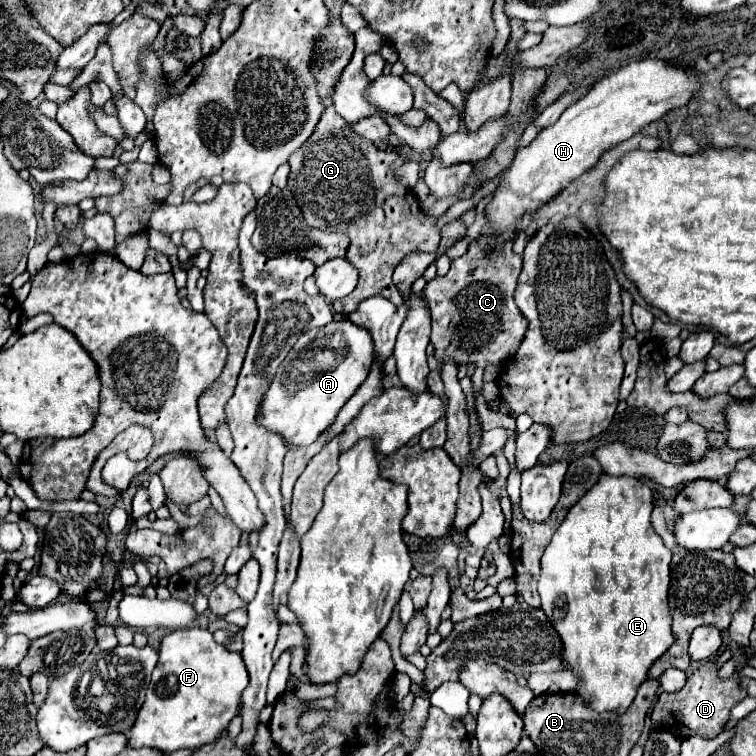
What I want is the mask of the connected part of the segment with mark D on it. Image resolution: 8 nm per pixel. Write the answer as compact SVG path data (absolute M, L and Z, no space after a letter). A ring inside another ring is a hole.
M706 662L694 674L688 676L682 690L678 690L674 694L662 692L652 710L652 720L654 720L652 732L664 730L664 732L676 734L680 738L686 738L686 736L714 738L716 734L720 734L722 726L728 722L730 708L746 696L746 688L742 688L738 684L738 680L740 680L738 674L720 682L716 678L716 672L718 672L718 668L712 662ZM684 732L688 732L688 734L684 734Z

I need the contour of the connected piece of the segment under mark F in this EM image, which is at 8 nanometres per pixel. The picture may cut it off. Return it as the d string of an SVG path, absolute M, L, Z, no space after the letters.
M206 628L170 632L160 642L160 658L146 690L146 702L136 724L128 730L128 746L150 746L170 754L180 748L198 748L214 742L238 714L240 696L250 678L240 652L214 642Z

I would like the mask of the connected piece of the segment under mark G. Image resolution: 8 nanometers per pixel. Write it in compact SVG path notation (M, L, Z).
M328 106L314 130L314 134L308 138L308 142L296 150L290 158L290 178L288 178L288 188L292 190L304 220L308 226L318 228L318 230L332 230L338 234L348 234L350 246L348 246L348 262L358 270L360 280L358 286L352 294L348 294L342 300L334 300L334 310L338 314L348 316L356 306L370 296L382 296L392 300L392 304L400 306L404 302L402 294L396 290L392 284L392 272L400 264L400 260L412 252L434 252L440 242L440 232L438 232L438 216L428 216L418 208L418 198L412 190L404 188L400 182L396 182L396 170L404 164L402 156L398 152L390 150L376 150L372 142L366 138L360 138L340 114L332 106Z

